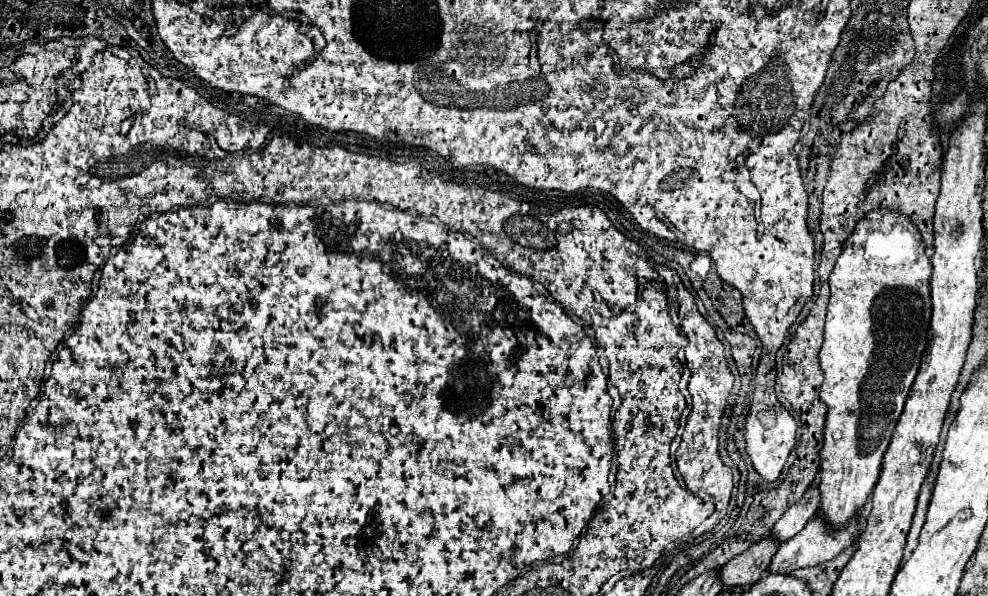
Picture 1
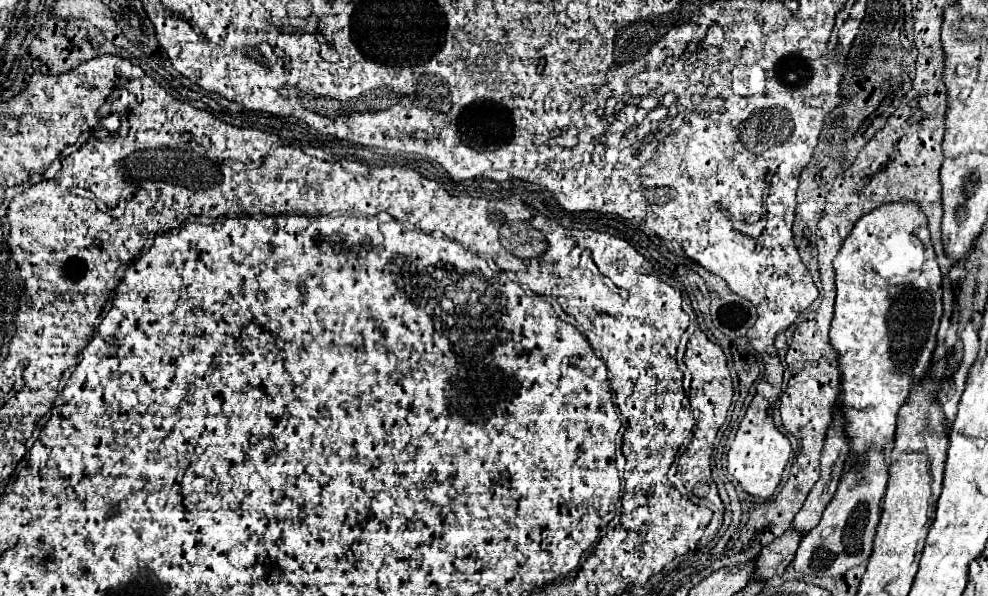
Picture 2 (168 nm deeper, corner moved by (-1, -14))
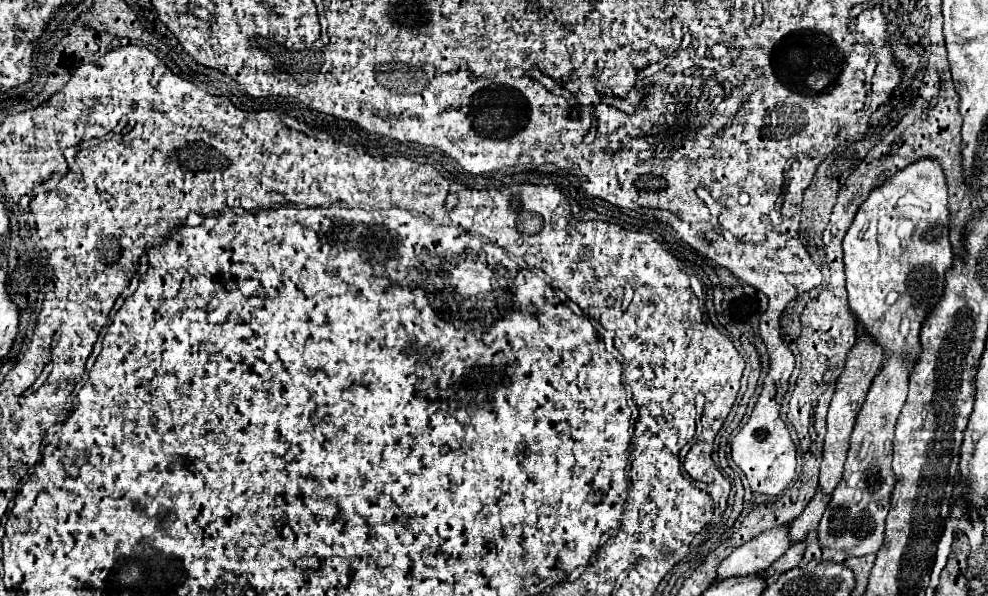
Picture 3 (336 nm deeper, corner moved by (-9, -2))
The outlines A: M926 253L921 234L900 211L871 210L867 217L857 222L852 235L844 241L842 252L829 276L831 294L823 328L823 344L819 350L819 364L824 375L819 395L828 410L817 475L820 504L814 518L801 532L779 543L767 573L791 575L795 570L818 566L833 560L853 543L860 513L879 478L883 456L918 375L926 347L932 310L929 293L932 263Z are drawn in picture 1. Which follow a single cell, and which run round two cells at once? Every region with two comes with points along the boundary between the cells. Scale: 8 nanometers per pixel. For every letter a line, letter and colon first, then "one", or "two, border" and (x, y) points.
A: two, border (815, 516), (817, 515), (832, 529), (840, 530), (847, 526), (854, 517), (859, 517)

